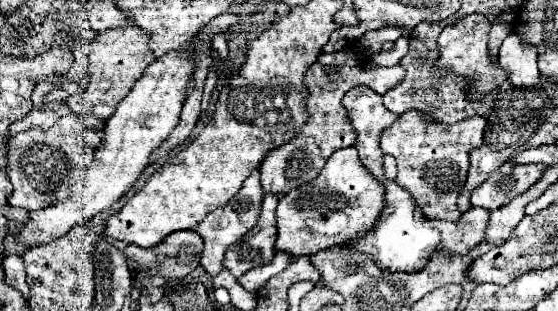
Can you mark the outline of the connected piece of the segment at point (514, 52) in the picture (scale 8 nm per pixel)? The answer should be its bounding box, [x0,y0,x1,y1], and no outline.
[499,31,541,87]

